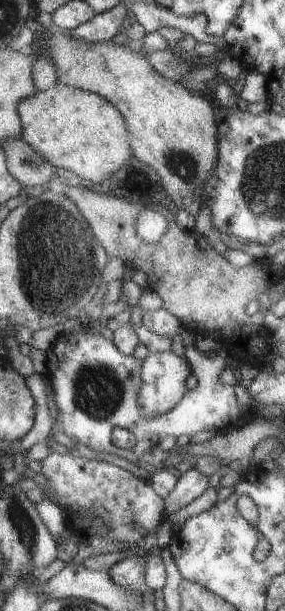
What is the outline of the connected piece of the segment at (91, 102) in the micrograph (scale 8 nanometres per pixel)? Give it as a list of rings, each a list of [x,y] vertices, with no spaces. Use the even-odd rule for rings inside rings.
[[[56,83],[48,90],[37,91],[34,96],[20,102],[19,113],[24,127],[22,138],[52,166],[70,170],[81,180],[104,182],[132,158],[130,140],[128,140],[130,128],[126,124],[126,118],[112,102],[108,102],[99,94]]]

